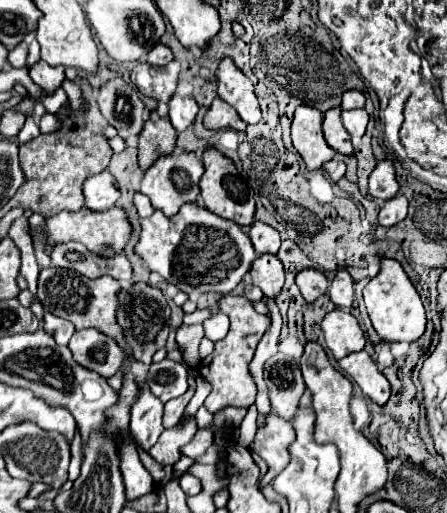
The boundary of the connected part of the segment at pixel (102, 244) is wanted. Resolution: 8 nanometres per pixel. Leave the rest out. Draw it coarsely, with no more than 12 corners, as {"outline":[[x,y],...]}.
{"outline":[[125,210],[45,218],[49,246],[75,240],[99,256],[131,238]]}

